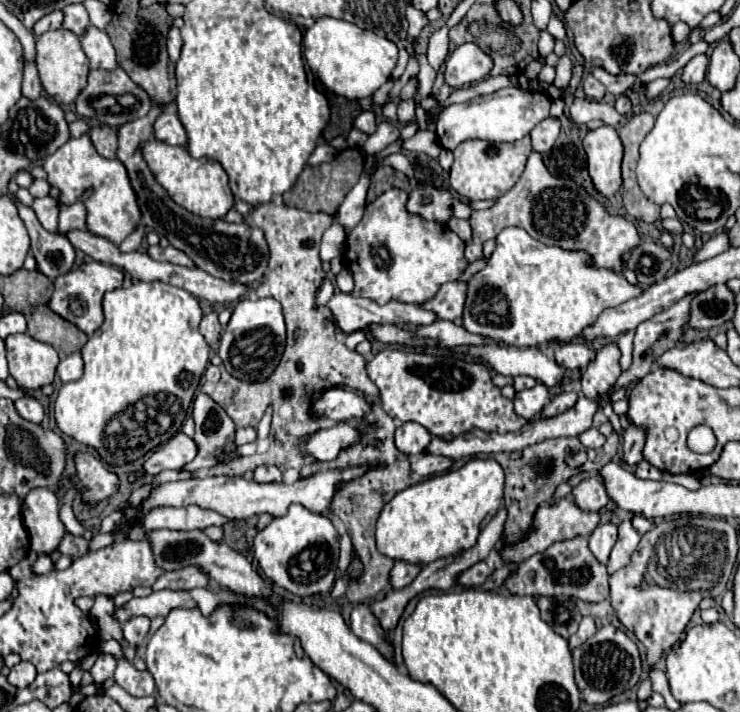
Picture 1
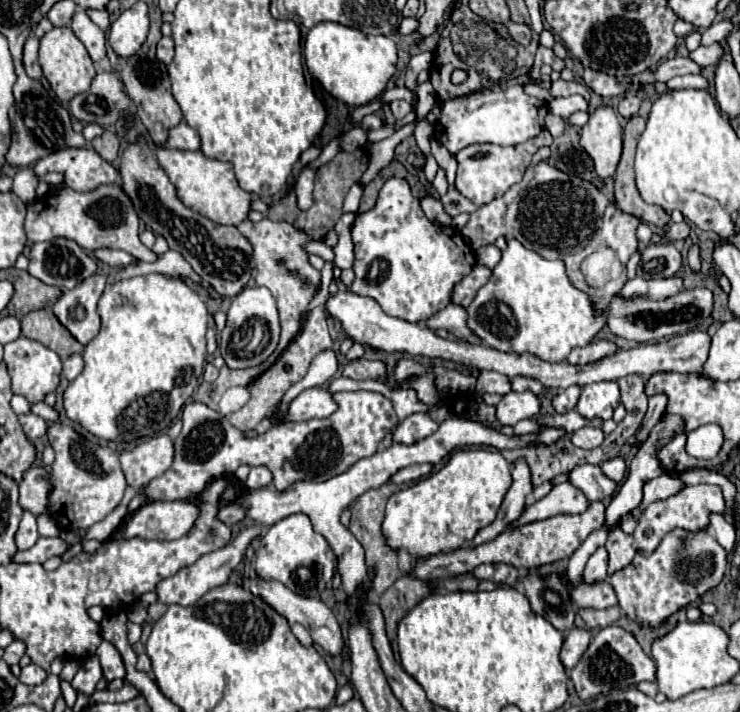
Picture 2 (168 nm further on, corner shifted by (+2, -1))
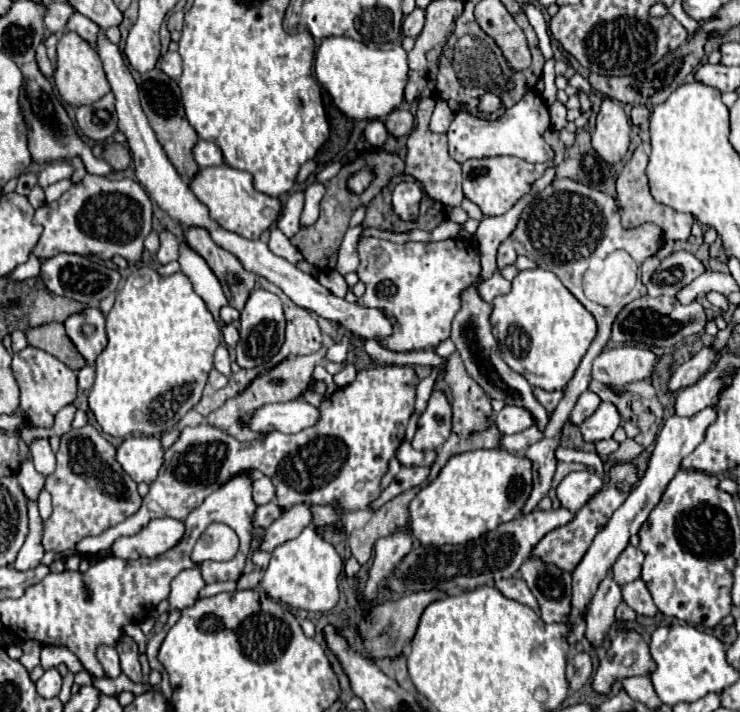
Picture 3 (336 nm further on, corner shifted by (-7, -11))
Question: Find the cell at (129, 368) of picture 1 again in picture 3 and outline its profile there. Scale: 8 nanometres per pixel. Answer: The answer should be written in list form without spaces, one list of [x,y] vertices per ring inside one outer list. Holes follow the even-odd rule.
[[[143,266],[135,272],[131,272],[127,278],[125,278],[125,284],[123,288],[117,290],[117,296],[115,296],[115,306],[111,308],[111,312],[107,314],[107,338],[109,338],[109,344],[105,346],[105,350],[97,356],[97,362],[95,362],[95,368],[97,368],[97,378],[95,378],[95,384],[89,392],[89,408],[91,412],[95,414],[101,430],[105,434],[111,434],[115,438],[127,438],[127,436],[133,436],[133,434],[143,434],[143,436],[161,436],[163,432],[175,428],[175,424],[201,400],[201,392],[203,392],[203,386],[207,384],[207,374],[209,370],[213,368],[213,352],[215,348],[219,346],[221,342],[221,328],[217,326],[217,322],[213,320],[211,312],[207,310],[205,302],[201,300],[201,296],[195,294],[189,278],[183,274],[183,272],[175,272],[171,276],[161,276],[155,268],[149,268],[149,266]]]

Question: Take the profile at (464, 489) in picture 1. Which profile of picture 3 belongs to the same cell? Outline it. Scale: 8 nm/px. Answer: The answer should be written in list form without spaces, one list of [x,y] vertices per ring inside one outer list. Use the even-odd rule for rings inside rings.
[[[503,448],[471,450],[451,456],[439,476],[423,486],[409,504],[411,534],[423,546],[467,544],[521,514],[533,488],[531,460]]]

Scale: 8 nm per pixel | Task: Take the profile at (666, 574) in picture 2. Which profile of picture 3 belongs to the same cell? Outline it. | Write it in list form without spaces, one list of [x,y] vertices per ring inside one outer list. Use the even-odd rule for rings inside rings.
[[[641,578],[625,584],[621,590],[623,590],[623,602],[627,606],[631,606],[639,616],[655,616],[657,614],[651,594],[649,594],[645,582],[641,582]]]

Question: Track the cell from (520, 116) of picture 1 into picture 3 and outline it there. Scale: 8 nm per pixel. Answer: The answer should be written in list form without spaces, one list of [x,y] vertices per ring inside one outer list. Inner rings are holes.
[[[529,90],[519,104],[505,110],[505,114],[497,120],[475,118],[467,110],[457,112],[455,120],[447,130],[449,154],[461,164],[469,158],[491,158],[491,156],[503,156],[503,154],[517,156],[531,164],[547,162],[547,160],[553,160],[553,150],[543,140],[543,132],[547,128],[549,128],[549,108],[537,92]]]

